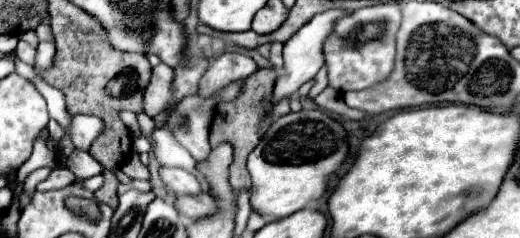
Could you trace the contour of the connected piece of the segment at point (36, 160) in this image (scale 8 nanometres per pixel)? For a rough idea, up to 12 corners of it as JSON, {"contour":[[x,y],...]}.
{"contour":[[44,138],[36,140],[30,160],[18,168],[16,184],[30,172],[66,166],[66,158],[54,156]]}

